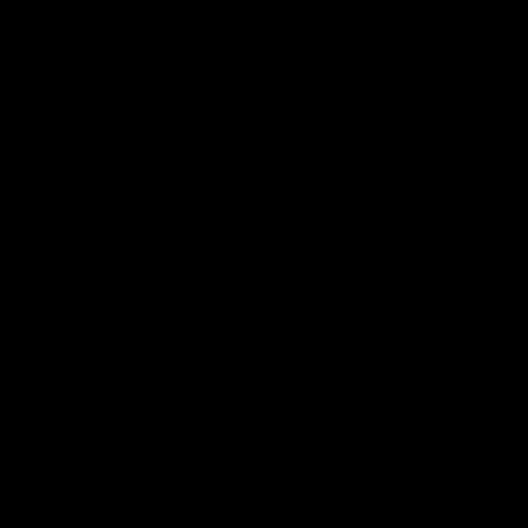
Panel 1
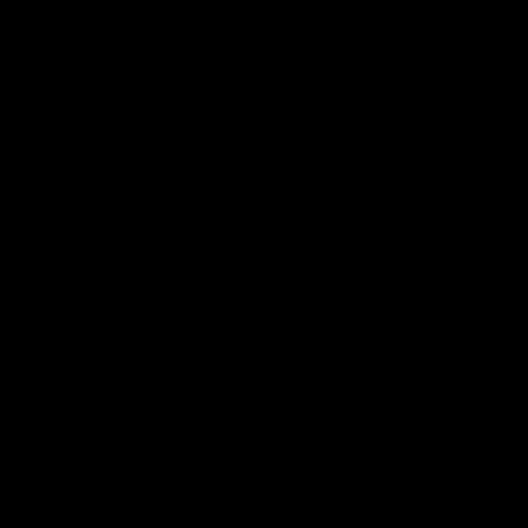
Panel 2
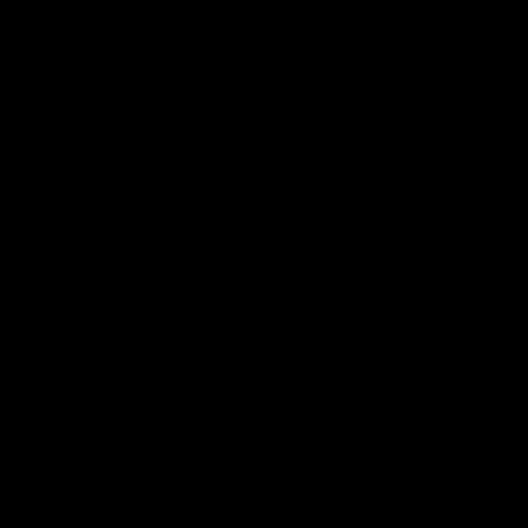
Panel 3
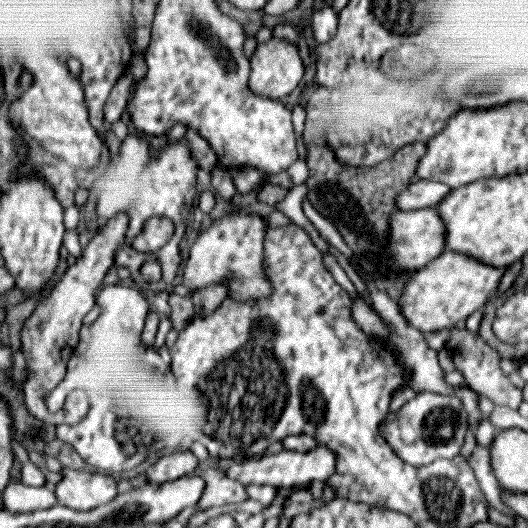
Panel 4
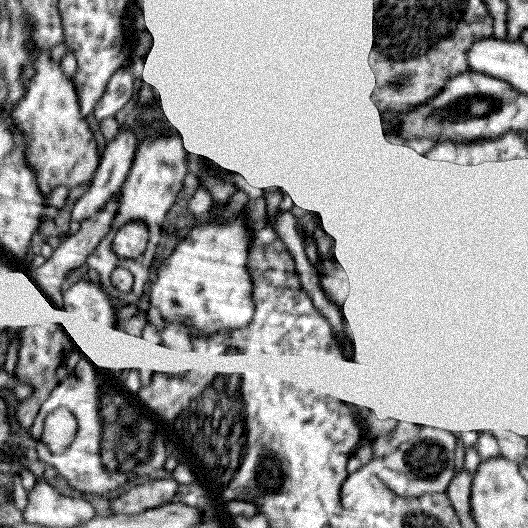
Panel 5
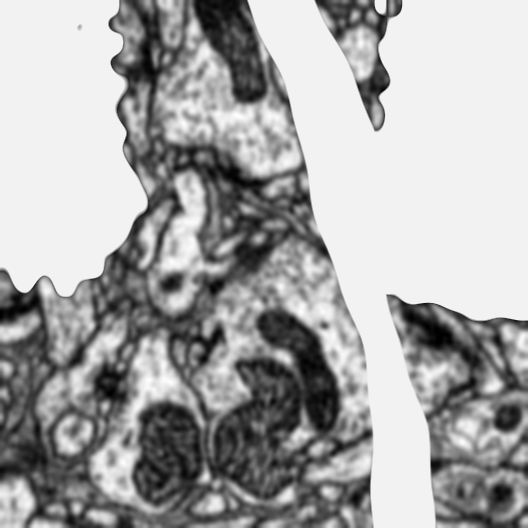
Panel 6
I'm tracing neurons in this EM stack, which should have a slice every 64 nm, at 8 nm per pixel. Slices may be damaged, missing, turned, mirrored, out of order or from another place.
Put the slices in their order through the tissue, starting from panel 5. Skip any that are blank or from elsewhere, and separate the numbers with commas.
5, 4, 6

